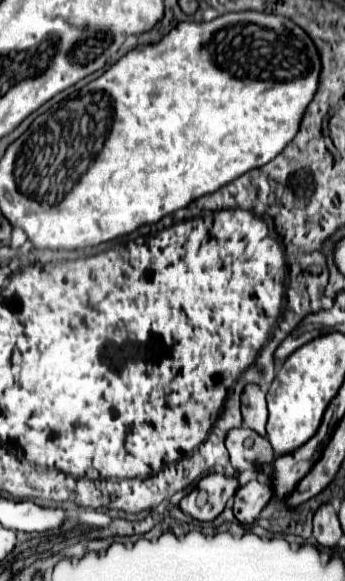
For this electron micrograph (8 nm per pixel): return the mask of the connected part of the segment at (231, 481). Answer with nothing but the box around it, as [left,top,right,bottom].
[178,474,240,522]

